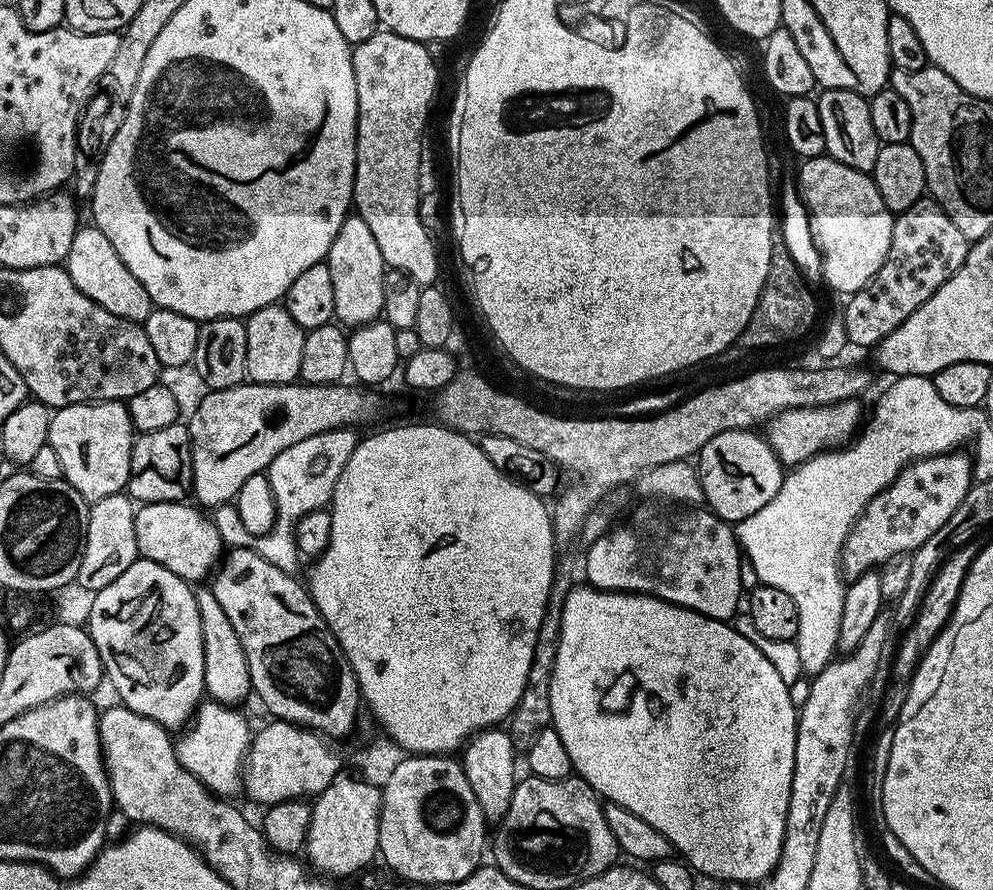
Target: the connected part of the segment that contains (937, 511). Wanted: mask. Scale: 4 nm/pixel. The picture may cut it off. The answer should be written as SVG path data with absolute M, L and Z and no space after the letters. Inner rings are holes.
M957 450L937 456L927 456L914 461L913 464L907 464L898 474L898 478L894 478L894 482L890 482L886 490L878 493L854 522L840 551L841 573L845 577L855 578L879 569L881 567L879 564L884 564L887 560L902 555L903 552L911 554L918 546L922 546L922 542L926 542L926 538L930 538L930 534L934 534L934 530L938 530L938 526L945 524L946 518L950 518L950 514L958 510L958 502L966 498L974 483L974 460L969 453L968 456L966 453L967 451Z

